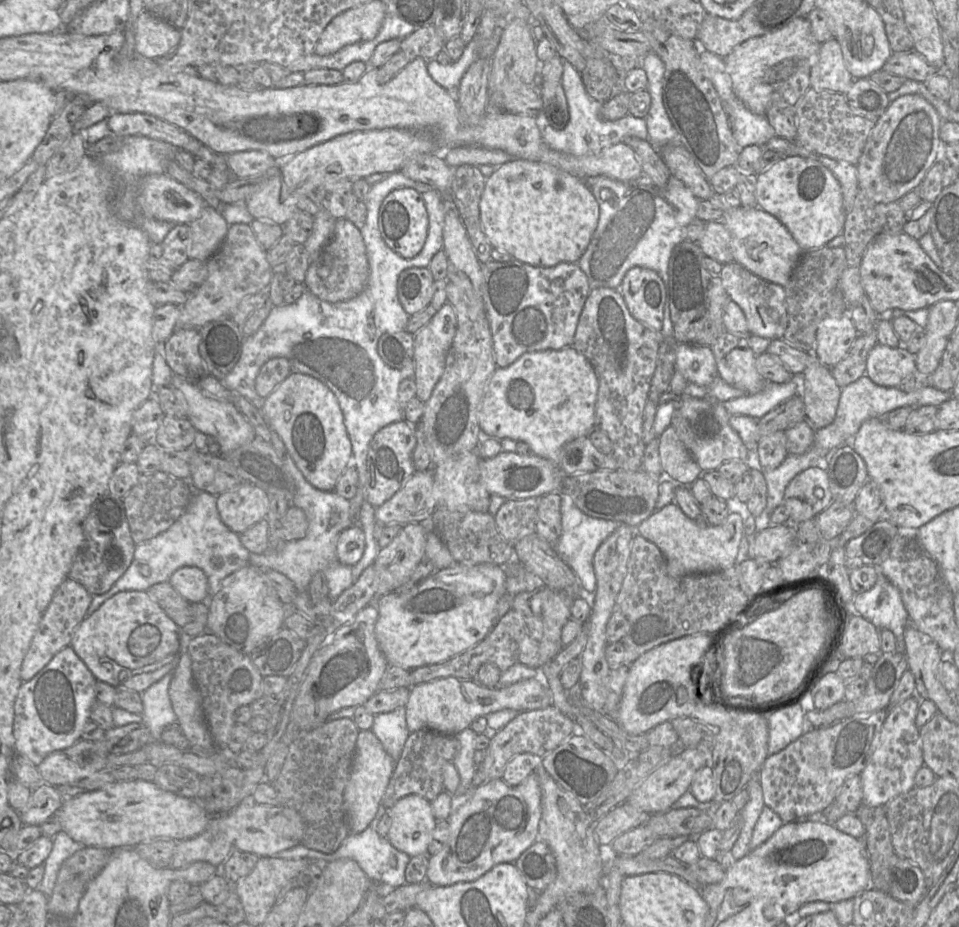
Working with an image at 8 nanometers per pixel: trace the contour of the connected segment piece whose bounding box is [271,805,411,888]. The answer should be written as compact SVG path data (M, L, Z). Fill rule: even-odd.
M382 805L379 806L374 819L370 825L362 832L357 834L350 833L341 843L340 847L333 853L327 854L321 851L313 850L305 847L302 844L298 844L292 848L283 850L271 857L284 858L284 859L301 859L309 858L314 862L324 866L326 863L339 859L352 859L358 863L360 868L364 871L367 877L375 883L381 883L388 888L398 888L406 884L405 869L408 865L411 857L399 850L397 850L388 840L387 837L380 836L377 831L377 825L380 819L386 812L386 808ZM395 857L397 859L397 866L391 867L389 864L390 858Z

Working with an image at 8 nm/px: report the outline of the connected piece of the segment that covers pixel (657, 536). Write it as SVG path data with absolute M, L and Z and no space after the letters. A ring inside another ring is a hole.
M669 503L663 508L659 510L655 510L647 519L642 521L635 530L635 533L638 533L648 541L654 543L659 550L662 552L664 555L664 558L666 560L666 569L667 573L670 577L672 578L680 578L686 575L692 575L692 574L703 574L703 573L712 573L712 572L717 572L717 571L722 571L724 569L727 569L731 566L733 566L735 563L737 563L737 556L739 554L739 545L740 541L744 535L744 530L743 530L743 519L741 515L737 512L735 513L729 513L728 517L725 519L725 521L721 525L717 526L712 526L709 525L703 518L702 522L696 522L692 519L690 519L687 515L685 515L680 507L676 503Z

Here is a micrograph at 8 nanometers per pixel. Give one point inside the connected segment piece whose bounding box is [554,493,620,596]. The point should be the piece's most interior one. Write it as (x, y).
(581, 534)

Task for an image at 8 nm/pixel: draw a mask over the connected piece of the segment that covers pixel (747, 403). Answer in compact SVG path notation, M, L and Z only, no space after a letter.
M794 376L785 383L768 382L755 395L745 395L723 403L730 415L747 415L762 418L778 405L799 395L800 376Z

